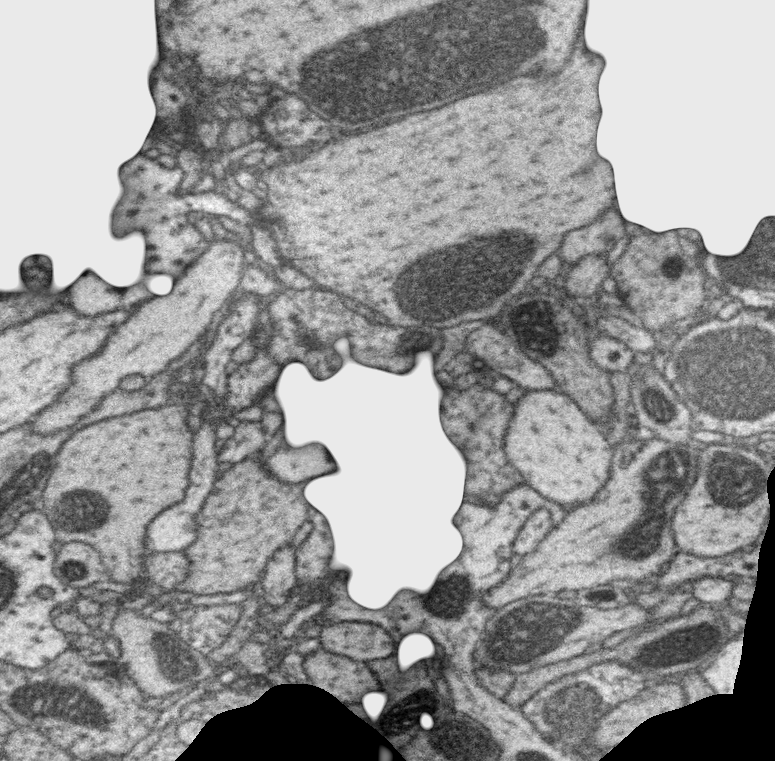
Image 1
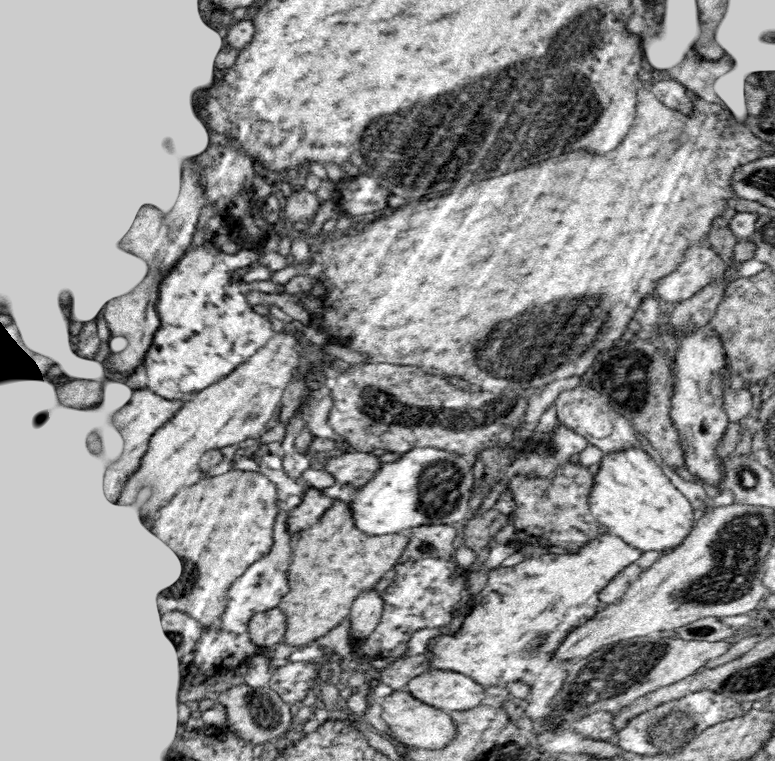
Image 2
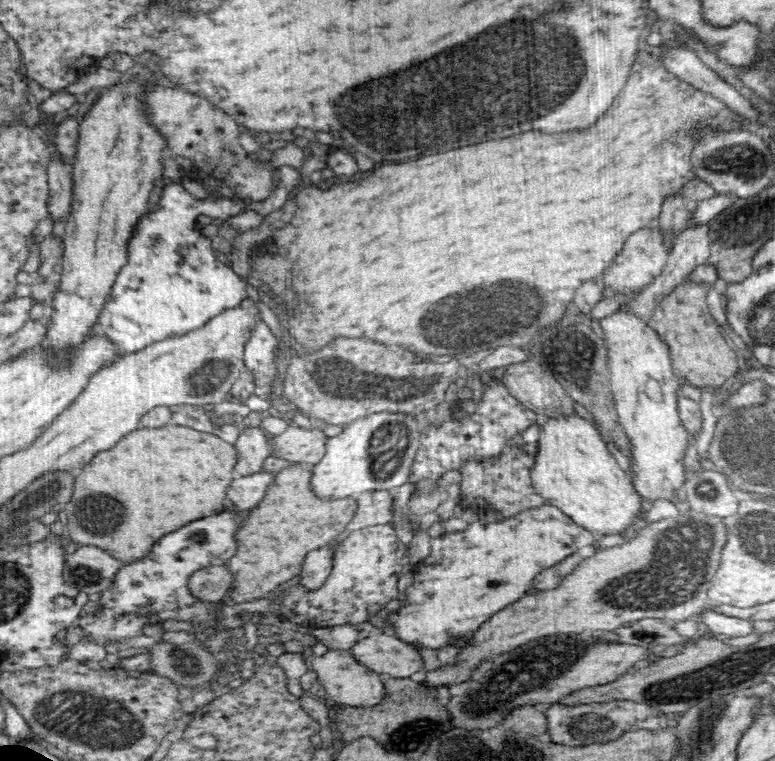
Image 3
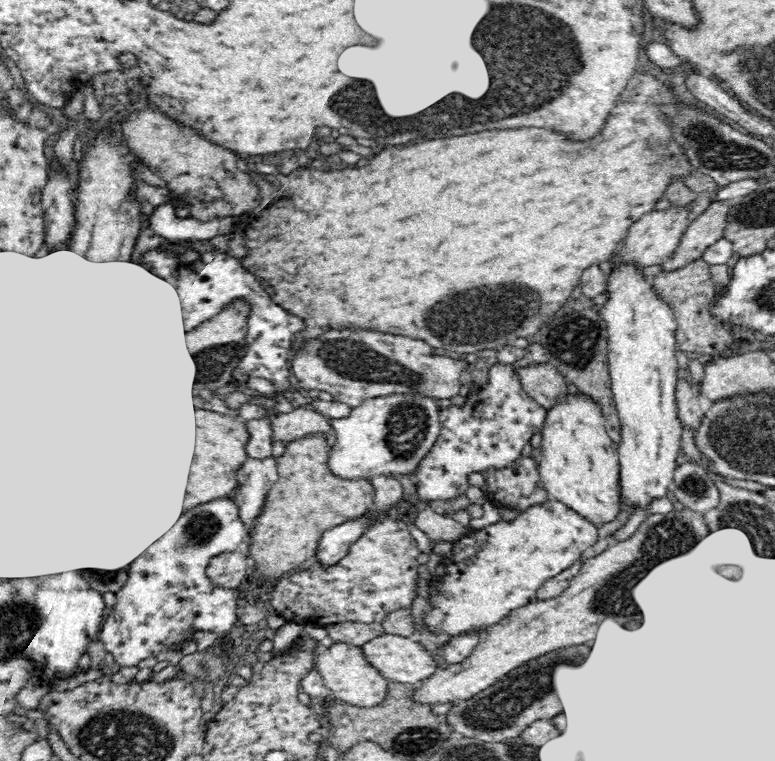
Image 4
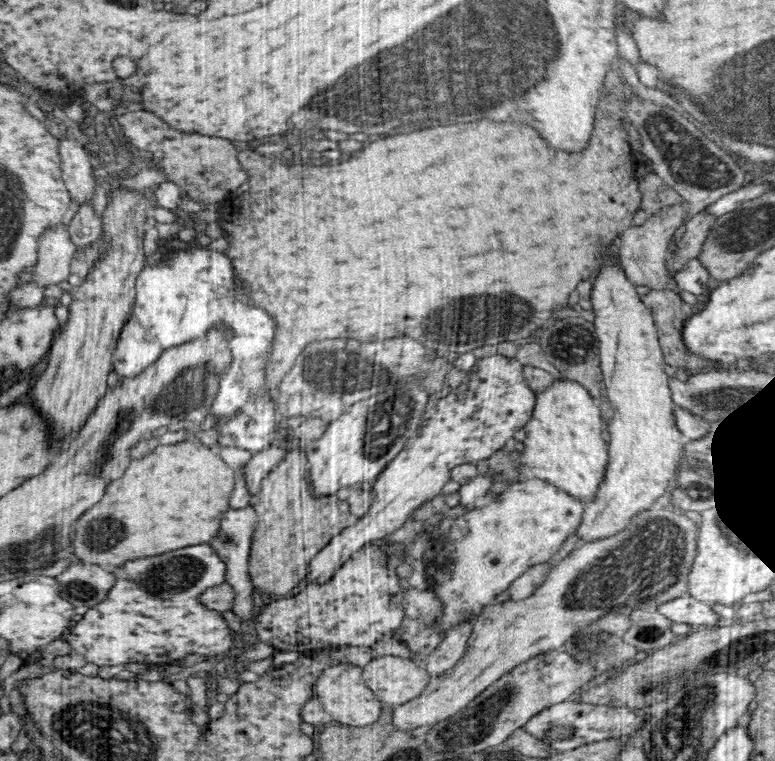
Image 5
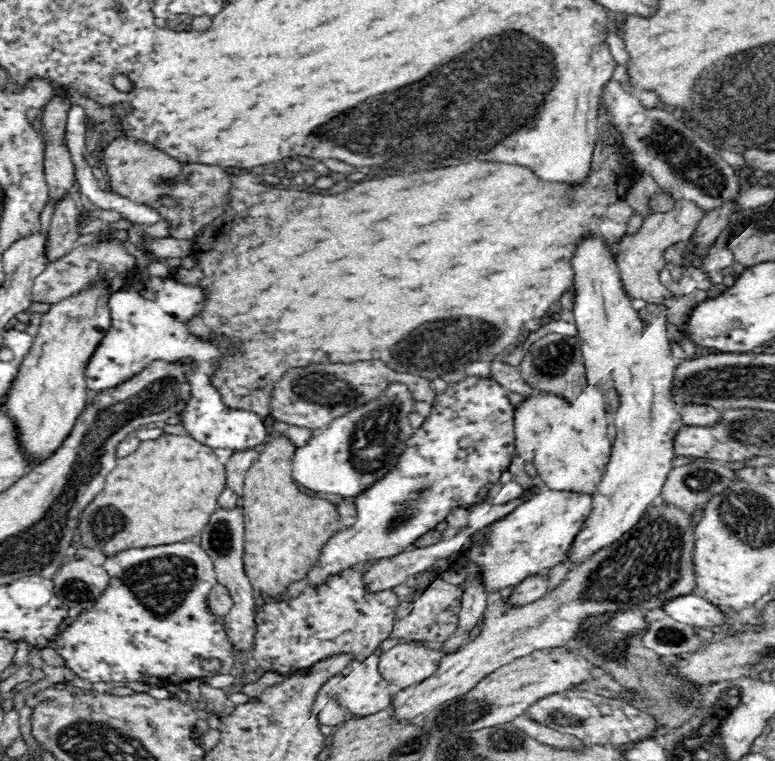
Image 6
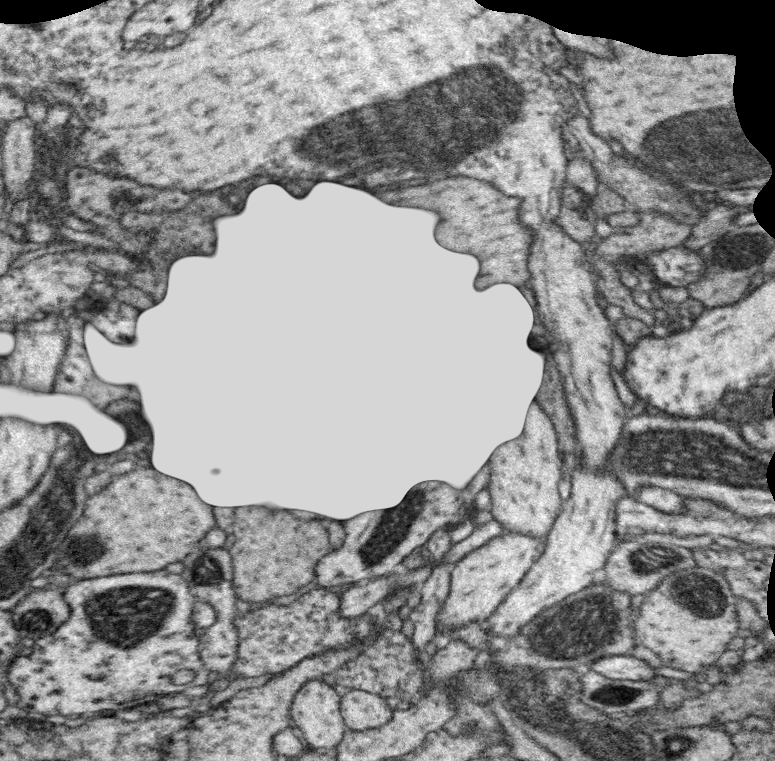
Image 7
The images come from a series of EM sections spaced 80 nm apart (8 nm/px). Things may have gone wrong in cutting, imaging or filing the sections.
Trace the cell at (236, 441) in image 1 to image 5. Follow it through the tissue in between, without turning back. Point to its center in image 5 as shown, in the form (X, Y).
(233, 546)

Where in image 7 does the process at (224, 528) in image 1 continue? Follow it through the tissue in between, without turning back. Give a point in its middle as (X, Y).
(276, 554)

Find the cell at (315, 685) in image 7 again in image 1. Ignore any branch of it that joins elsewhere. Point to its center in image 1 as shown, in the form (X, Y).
(337, 679)

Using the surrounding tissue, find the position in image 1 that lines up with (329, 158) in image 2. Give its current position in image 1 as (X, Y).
(265, 90)

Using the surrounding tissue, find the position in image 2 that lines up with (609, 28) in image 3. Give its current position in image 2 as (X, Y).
(611, 68)

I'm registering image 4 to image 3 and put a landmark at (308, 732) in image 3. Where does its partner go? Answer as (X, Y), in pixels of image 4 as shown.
(313, 732)

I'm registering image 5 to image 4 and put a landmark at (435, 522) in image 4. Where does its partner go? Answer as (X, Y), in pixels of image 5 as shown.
(409, 526)

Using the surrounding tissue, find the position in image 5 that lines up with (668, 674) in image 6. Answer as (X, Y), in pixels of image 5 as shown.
(648, 668)

